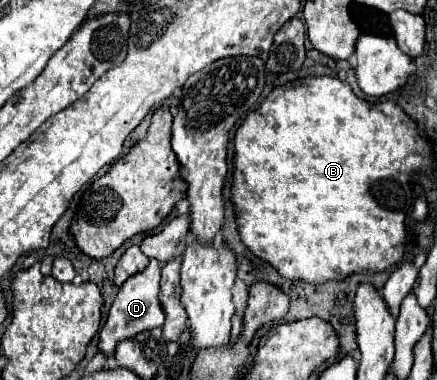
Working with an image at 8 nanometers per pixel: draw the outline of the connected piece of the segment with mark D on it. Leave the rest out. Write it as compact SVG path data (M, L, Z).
M151 259L151 263L147 265L145 271L129 277L119 287L119 293L109 309L109 317L101 329L101 339L97 343L99 353L113 357L117 343L121 343L123 339L133 339L141 331L153 331L157 327L163 327L165 313L161 311L161 303L157 297L159 295L159 279L161 279L161 265L155 259Z

